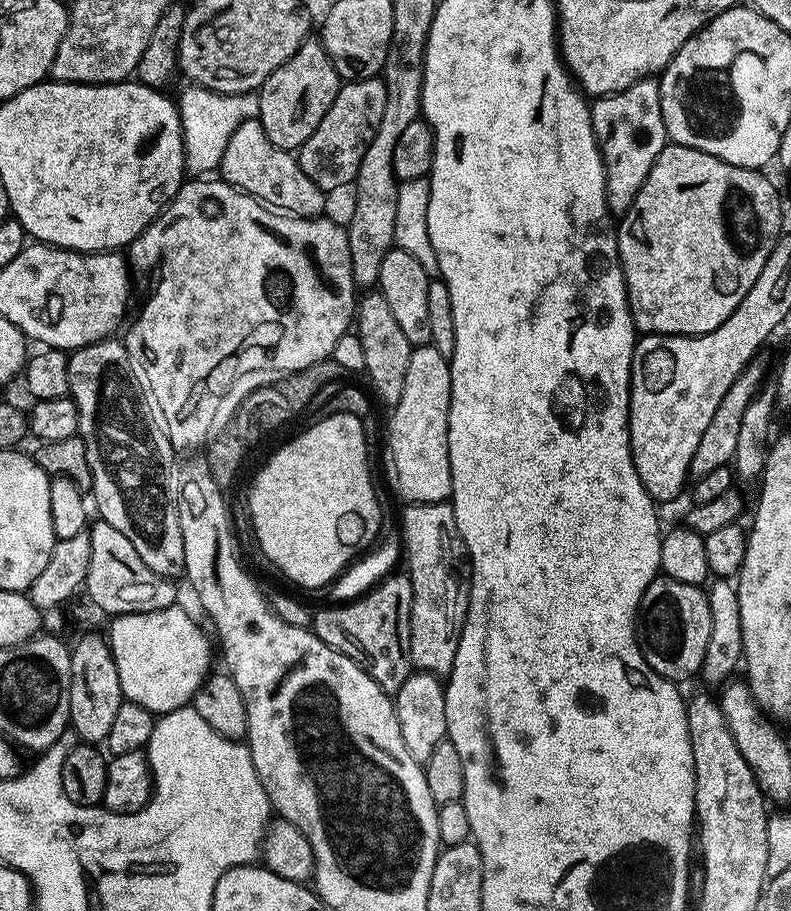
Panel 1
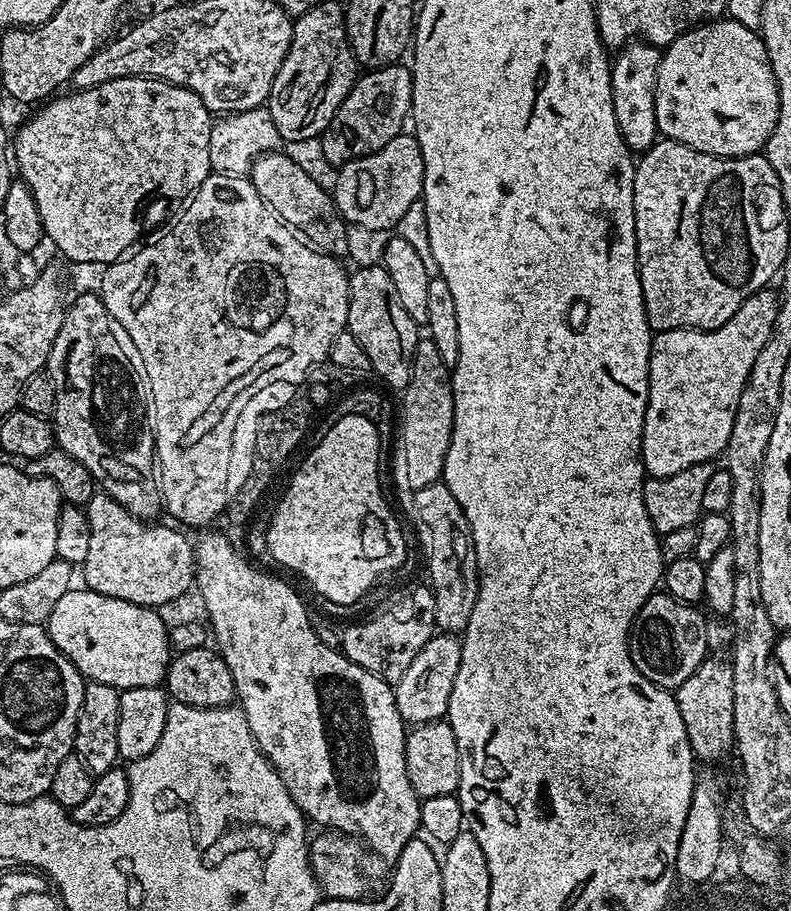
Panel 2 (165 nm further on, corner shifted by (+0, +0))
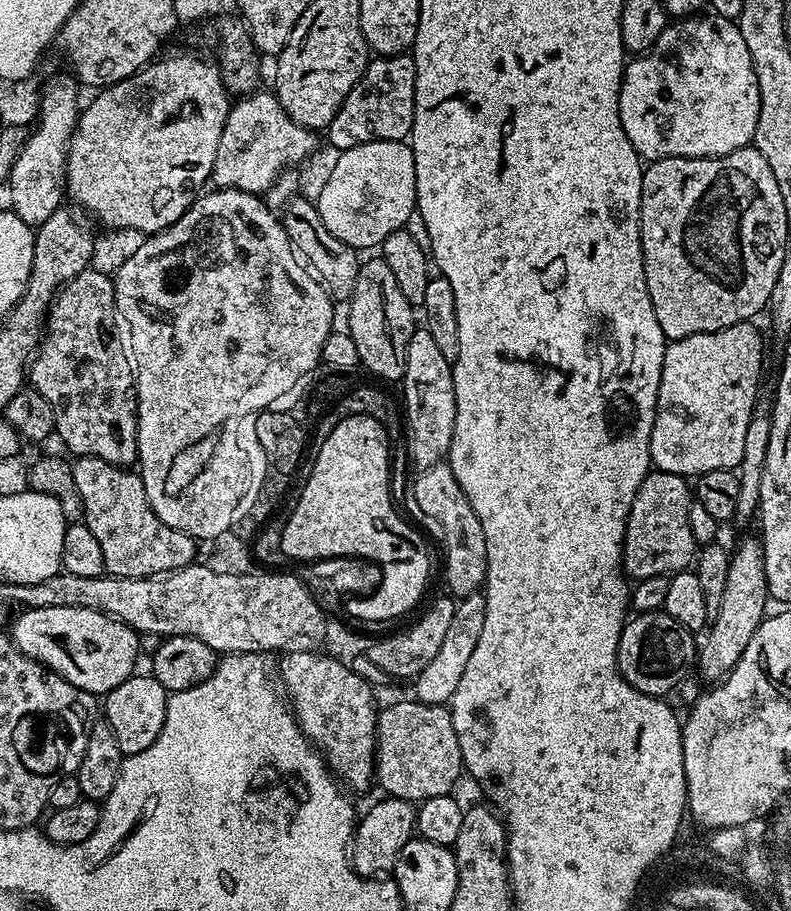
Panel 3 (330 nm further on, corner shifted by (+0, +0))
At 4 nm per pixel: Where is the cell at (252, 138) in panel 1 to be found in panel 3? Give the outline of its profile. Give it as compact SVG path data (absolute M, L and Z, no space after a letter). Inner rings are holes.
M292 199L283 208L282 223L288 235L288 241L303 257L307 267L311 269L316 279L323 284L333 301L347 301L354 290L354 282L358 282L358 270L362 263L361 257L356 257L359 256L357 249L338 238L334 238L334 234L330 234L330 230L326 230L315 203L311 199L302 199Z

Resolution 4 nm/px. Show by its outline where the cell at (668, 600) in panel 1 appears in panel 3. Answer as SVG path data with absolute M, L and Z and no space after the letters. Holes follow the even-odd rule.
M663 610L641 612L625 623L616 651L616 665L630 686L664 698L667 692L674 691L683 682L684 675L691 668L693 671L697 663L698 644L692 640L695 640L693 633L674 622L674 618L667 616Z

